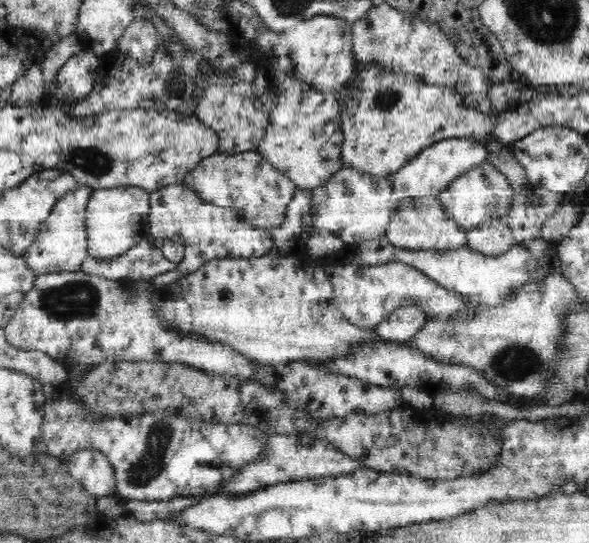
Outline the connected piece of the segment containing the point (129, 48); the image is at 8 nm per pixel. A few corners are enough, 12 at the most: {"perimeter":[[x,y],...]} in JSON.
{"perimeter":[[135,17],[117,51],[140,63],[154,59],[162,39],[152,22]]}

